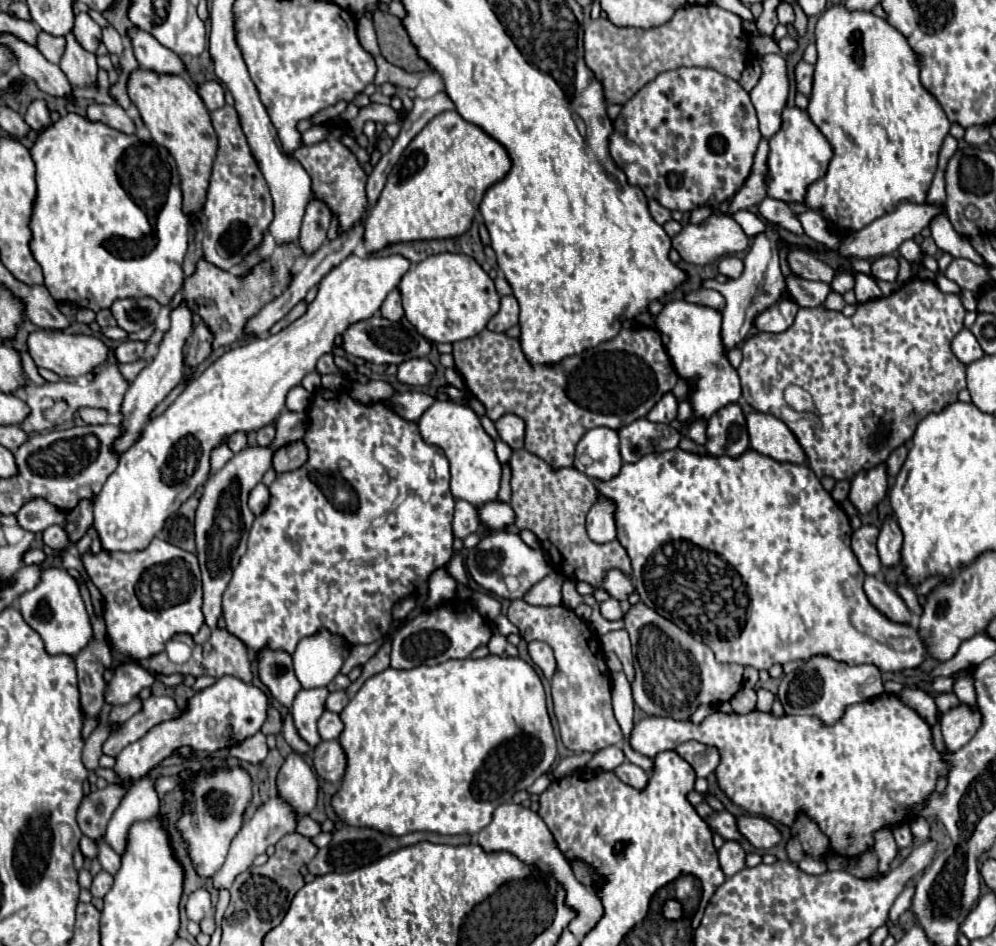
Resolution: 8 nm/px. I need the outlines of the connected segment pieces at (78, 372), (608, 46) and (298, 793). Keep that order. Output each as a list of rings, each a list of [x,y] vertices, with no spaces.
[[[57,330],[31,332],[27,338],[27,348],[29,348],[29,354],[37,366],[53,370],[61,378],[85,376],[93,370],[93,366],[103,364],[107,354],[109,354],[107,346],[95,336],[75,336],[75,334],[65,334],[65,332],[57,332]]]
[[[715,4],[681,8],[669,22],[655,28],[621,28],[605,16],[591,20],[585,28],[585,62],[603,84],[605,98],[615,104],[625,104],[647,82],[681,66],[713,68],[733,80],[739,80],[747,58],[751,58],[747,48],[741,18]]]
[[[291,752],[279,770],[277,790],[283,800],[295,806],[299,816],[305,816],[317,804],[319,780],[311,766],[297,752]]]

